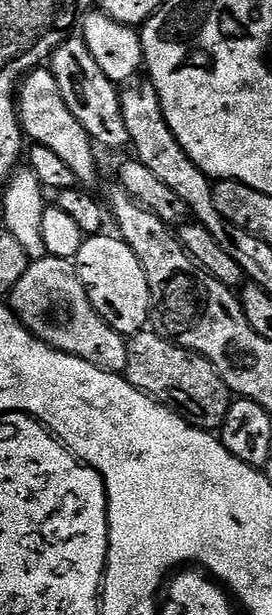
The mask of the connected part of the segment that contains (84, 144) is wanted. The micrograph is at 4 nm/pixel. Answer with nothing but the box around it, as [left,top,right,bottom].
[16,66,98,186]

